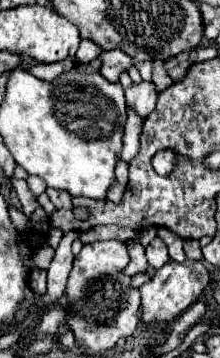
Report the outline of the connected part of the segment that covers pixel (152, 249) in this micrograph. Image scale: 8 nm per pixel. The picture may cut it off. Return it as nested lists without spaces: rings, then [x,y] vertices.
[[[160,237],[152,239],[150,245],[146,247],[146,259],[154,269],[160,269],[164,263],[168,263],[168,259],[170,259],[168,257],[168,247]]]

